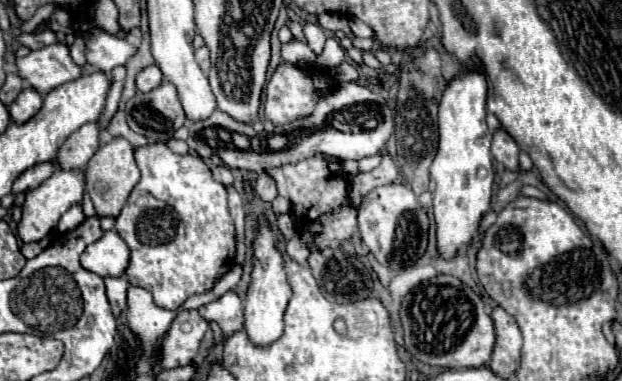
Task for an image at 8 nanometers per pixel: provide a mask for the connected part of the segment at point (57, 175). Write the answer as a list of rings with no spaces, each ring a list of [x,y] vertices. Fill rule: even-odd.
[[[55,170],[49,180],[39,188],[27,192],[23,204],[23,218],[19,222],[19,236],[23,242],[41,242],[51,230],[57,228],[59,218],[75,204],[81,204],[85,194],[85,172],[83,170]]]

